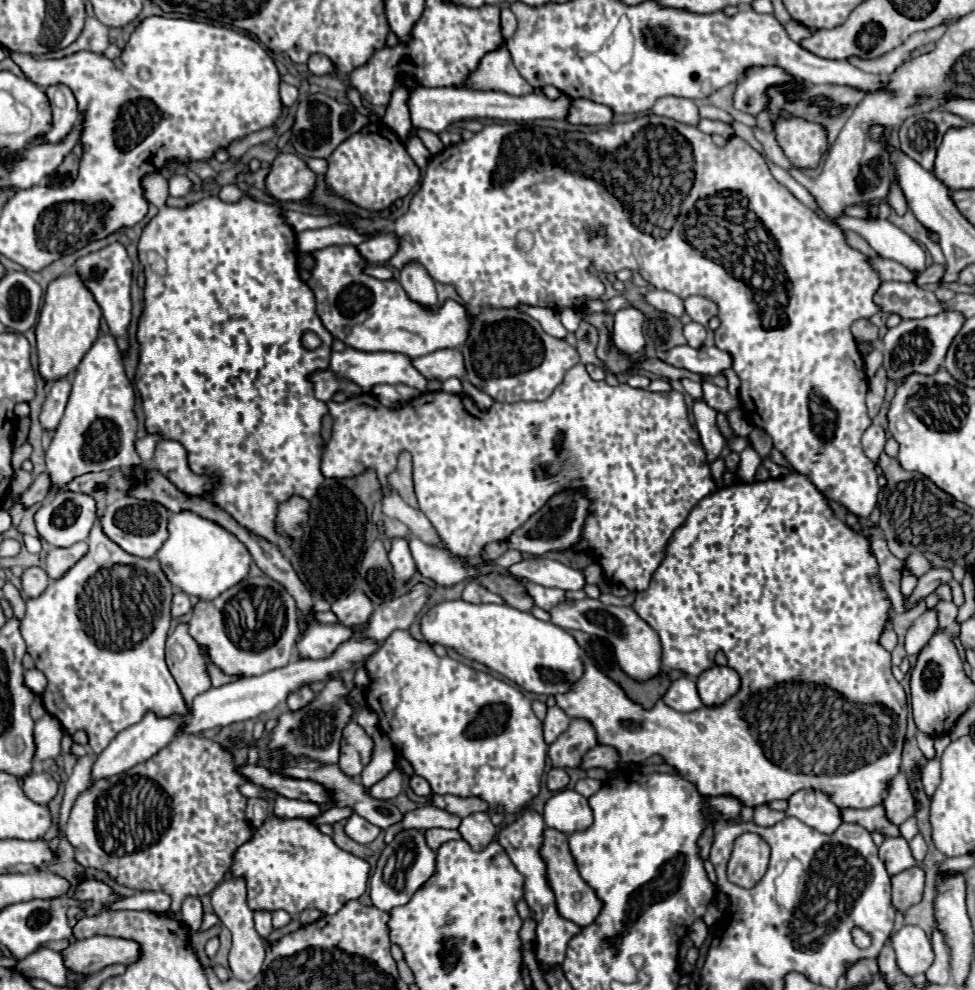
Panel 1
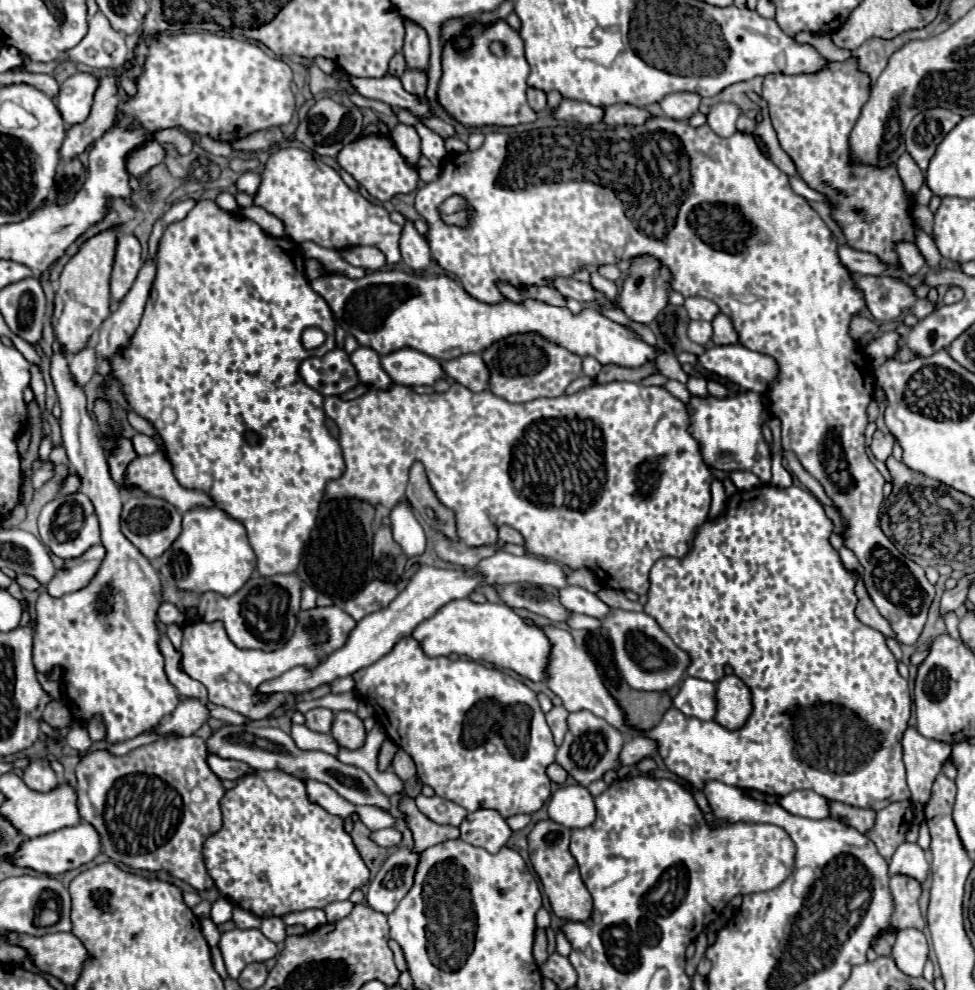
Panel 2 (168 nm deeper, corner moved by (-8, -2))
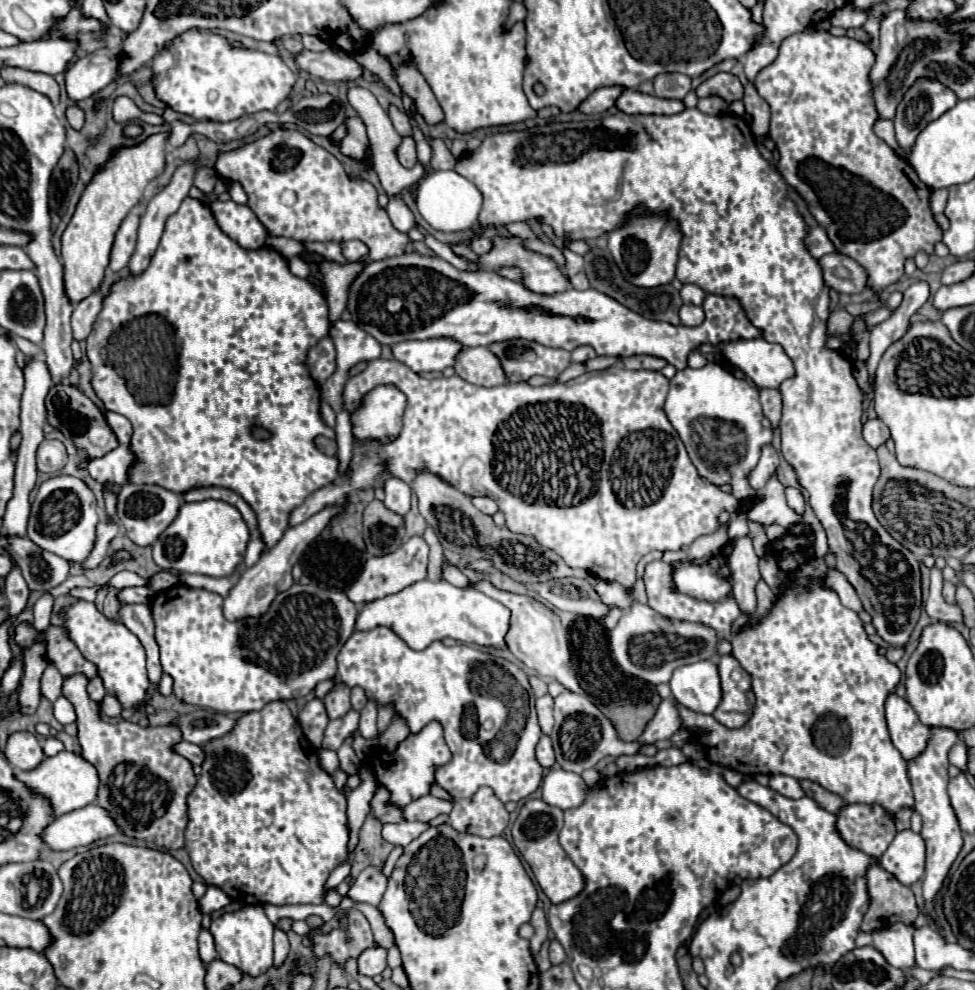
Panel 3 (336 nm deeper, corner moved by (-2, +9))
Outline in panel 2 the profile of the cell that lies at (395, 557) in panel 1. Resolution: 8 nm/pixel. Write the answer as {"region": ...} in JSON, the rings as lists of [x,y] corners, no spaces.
{"region":[[[406,499],[400,501],[400,505],[394,505],[390,511],[392,531],[394,539],[400,543],[404,553],[408,557],[418,557],[424,553],[426,547],[426,535],[418,519],[414,517],[414,511]]]}

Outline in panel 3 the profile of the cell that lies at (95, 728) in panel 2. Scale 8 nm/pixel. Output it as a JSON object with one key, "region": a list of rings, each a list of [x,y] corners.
{"region":[[[98,676],[96,678],[92,678],[90,682],[88,682],[88,696],[96,702],[96,704],[100,704],[102,702],[102,698],[106,696],[106,692],[104,692],[104,686],[102,686],[102,682],[98,682]]]}

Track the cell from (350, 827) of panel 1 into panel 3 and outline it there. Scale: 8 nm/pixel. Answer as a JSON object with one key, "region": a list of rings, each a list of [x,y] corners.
{"region":[[[400,822],[400,824],[384,824],[382,838],[394,846],[408,846],[414,838],[418,838],[428,824],[424,822]]]}

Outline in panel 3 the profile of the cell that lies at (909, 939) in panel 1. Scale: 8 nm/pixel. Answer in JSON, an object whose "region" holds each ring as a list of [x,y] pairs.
{"region":[[[896,922],[888,928],[880,928],[872,932],[874,938],[874,948],[880,950],[884,954],[884,958],[900,968],[900,970],[908,970],[912,968],[914,962],[914,928],[904,924],[904,922]]]}

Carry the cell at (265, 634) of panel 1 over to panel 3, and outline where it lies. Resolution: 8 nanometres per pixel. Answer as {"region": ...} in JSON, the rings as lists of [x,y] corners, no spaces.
{"region":[[[336,504],[336,506],[330,506],[318,514],[314,514],[312,518],[308,518],[306,522],[298,524],[298,526],[292,526],[290,530],[284,532],[282,540],[274,546],[274,550],[268,550],[262,554],[262,558],[252,566],[252,568],[246,568],[242,570],[238,582],[232,586],[232,590],[228,592],[228,596],[224,598],[224,616],[230,620],[230,622],[236,622],[236,620],[242,620],[242,618],[258,618],[258,616],[264,616],[270,608],[270,604],[274,602],[274,598],[280,594],[280,592],[286,592],[294,580],[292,580],[292,566],[298,562],[298,558],[302,556],[304,548],[322,532],[322,528],[326,526],[326,522],[330,522],[330,518],[334,514],[338,514],[338,510],[342,510],[344,506],[342,504]]]}

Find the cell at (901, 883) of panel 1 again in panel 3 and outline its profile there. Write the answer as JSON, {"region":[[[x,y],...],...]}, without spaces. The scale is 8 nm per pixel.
{"region":[[[874,864],[868,870],[866,878],[868,878],[868,892],[872,904],[864,914],[860,930],[872,932],[878,928],[886,928],[894,922],[912,924],[916,920],[918,908],[910,886],[898,882],[898,878],[894,878],[880,864]]]}

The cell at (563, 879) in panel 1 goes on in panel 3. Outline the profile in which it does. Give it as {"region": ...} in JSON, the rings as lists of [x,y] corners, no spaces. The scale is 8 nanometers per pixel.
{"region":[[[526,800],[526,804],[522,806],[512,826],[512,838],[516,848],[520,850],[524,860],[530,864],[538,886],[550,898],[552,904],[560,904],[578,896],[586,886],[582,872],[574,866],[574,862],[568,858],[568,854],[558,842],[560,830],[562,830],[562,810],[548,806],[542,800]]]}

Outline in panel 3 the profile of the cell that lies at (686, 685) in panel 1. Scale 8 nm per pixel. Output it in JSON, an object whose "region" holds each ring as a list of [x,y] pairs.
{"region":[[[710,660],[676,668],[670,688],[682,706],[702,714],[712,714],[722,698],[718,668]]]}

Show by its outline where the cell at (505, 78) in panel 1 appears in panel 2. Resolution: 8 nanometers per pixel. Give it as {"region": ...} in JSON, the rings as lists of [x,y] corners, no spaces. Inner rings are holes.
{"region":[[[506,19],[480,29],[480,25],[470,25],[464,29],[468,37],[468,49],[458,49],[456,41],[446,41],[442,47],[442,77],[438,87],[438,105],[446,115],[462,123],[464,127],[514,127],[520,123],[536,121],[536,113],[526,101],[526,79],[530,67],[524,57],[524,41],[516,29],[512,29]],[[490,43],[506,43],[506,53],[502,57],[492,55]]]}

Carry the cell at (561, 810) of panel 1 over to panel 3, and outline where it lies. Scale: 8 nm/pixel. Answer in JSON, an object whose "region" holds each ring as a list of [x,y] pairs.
{"region":[[[552,768],[542,782],[542,800],[560,810],[578,808],[584,804],[588,786],[578,774],[570,774],[562,768]]]}

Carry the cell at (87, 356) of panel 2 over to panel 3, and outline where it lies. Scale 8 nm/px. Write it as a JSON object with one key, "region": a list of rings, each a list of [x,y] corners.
{"region":[[[92,294],[90,298],[84,298],[82,302],[78,302],[78,306],[74,306],[74,312],[72,312],[74,340],[84,342],[88,338],[98,314],[100,314],[100,310],[102,310],[100,294]]]}

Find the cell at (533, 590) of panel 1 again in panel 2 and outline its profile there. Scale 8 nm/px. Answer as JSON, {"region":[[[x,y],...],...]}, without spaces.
{"region":[[[564,587],[560,589],[560,601],[566,609],[574,611],[574,613],[584,613],[584,615],[590,615],[590,617],[606,617],[610,613],[610,607],[600,601],[594,593],[582,589],[582,587]]]}

